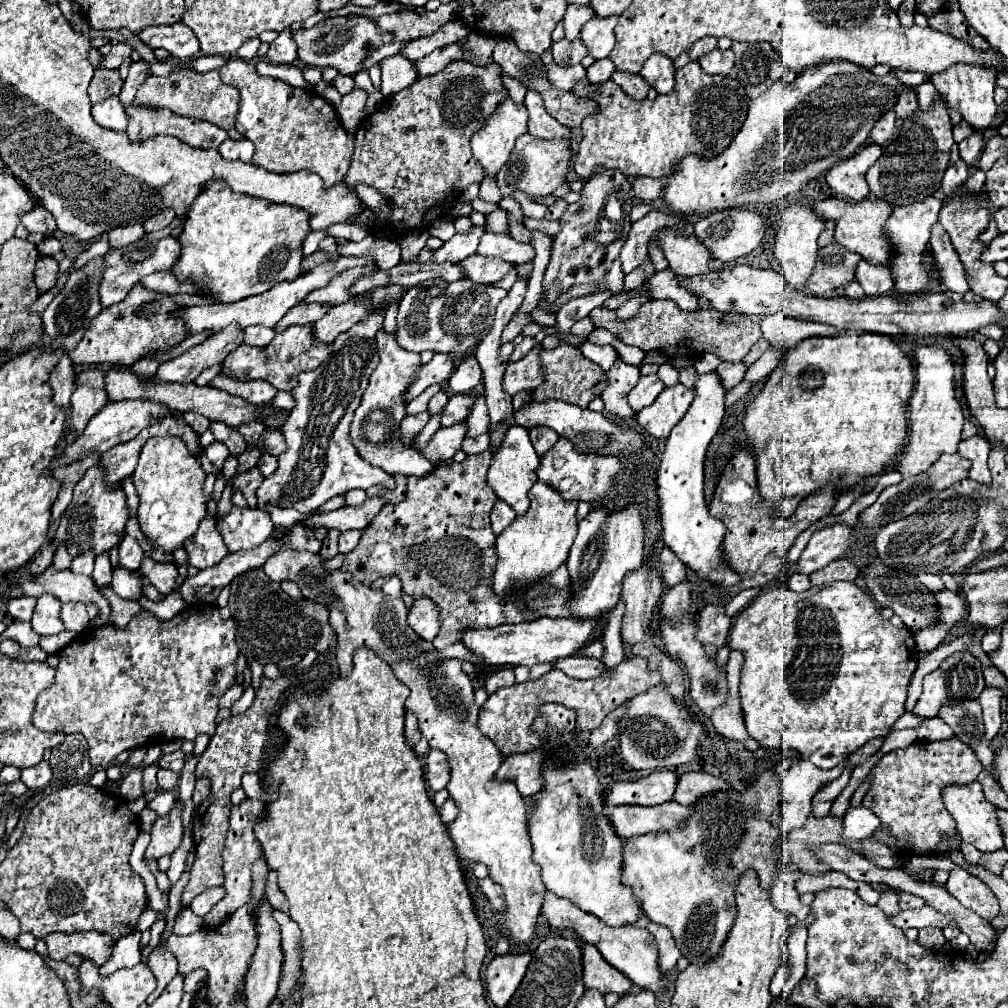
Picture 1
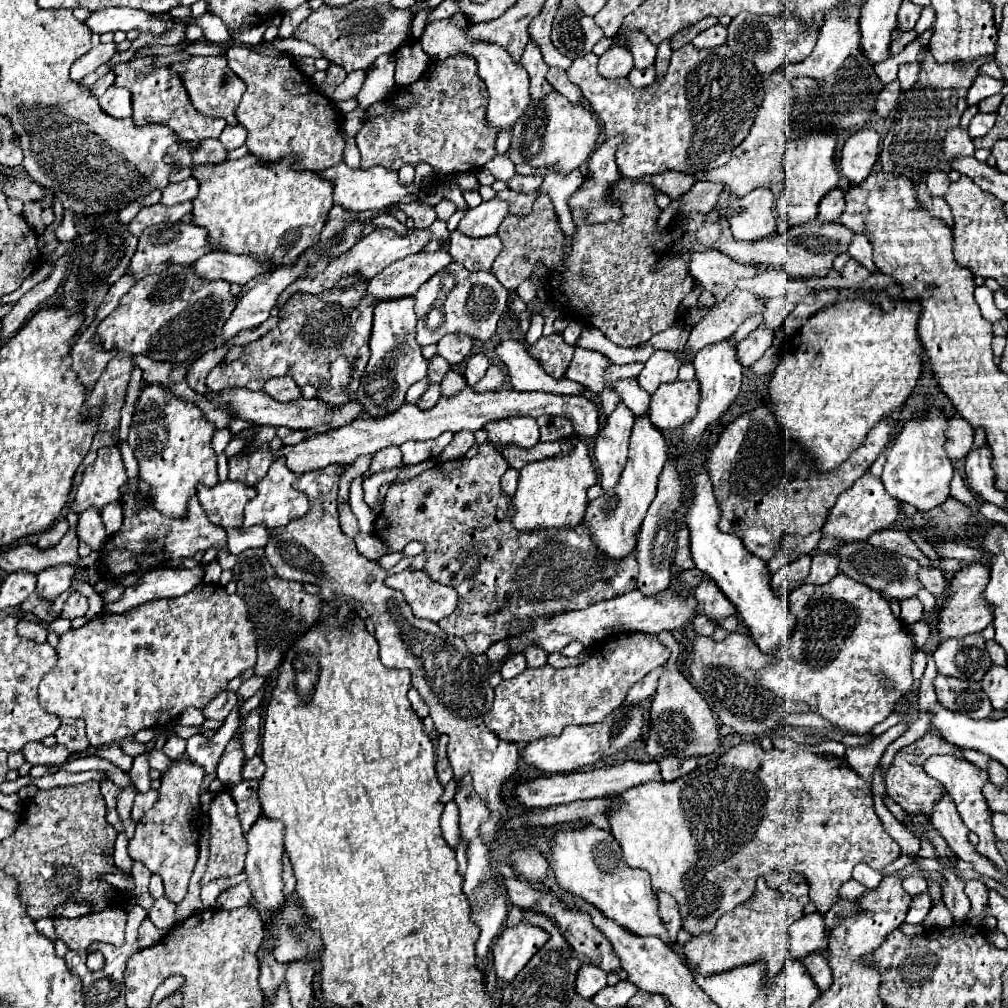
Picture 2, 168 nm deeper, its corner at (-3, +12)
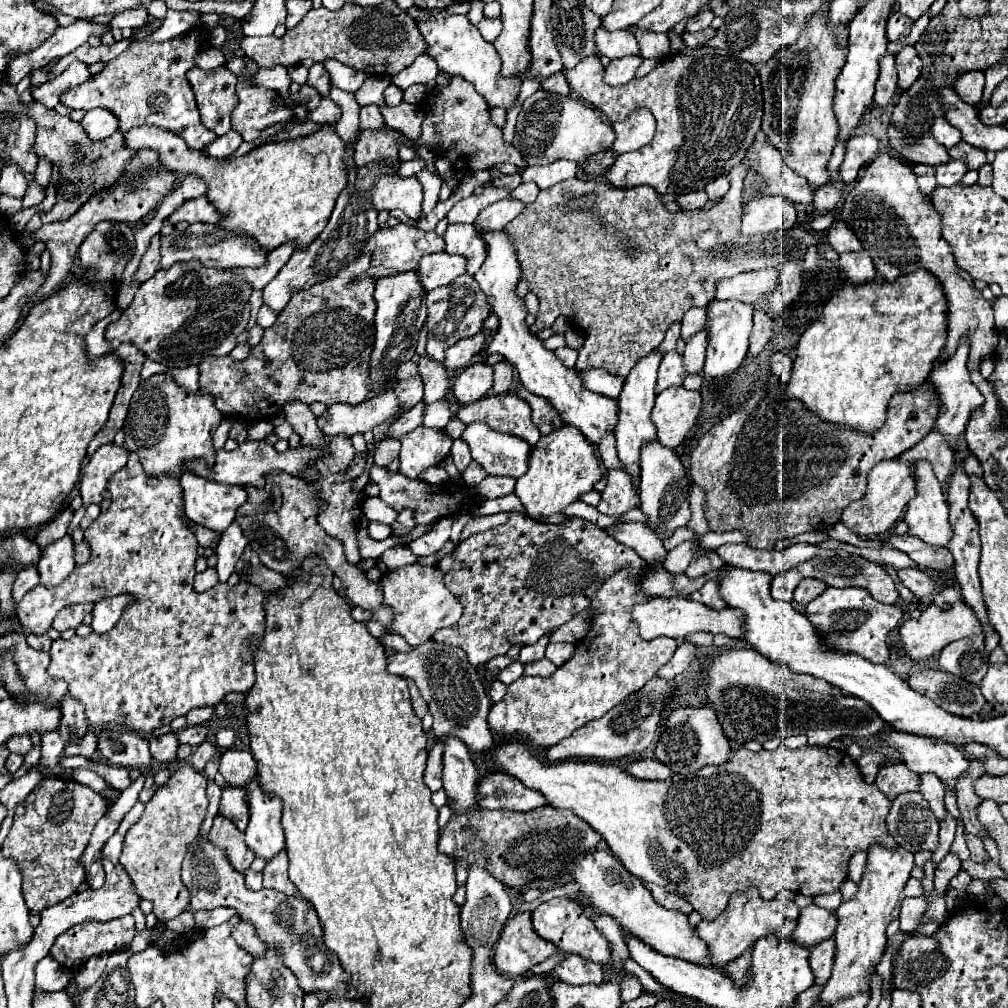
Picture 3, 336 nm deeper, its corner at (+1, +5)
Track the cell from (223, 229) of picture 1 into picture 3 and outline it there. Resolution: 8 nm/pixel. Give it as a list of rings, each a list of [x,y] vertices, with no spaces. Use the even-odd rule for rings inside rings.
[[[325,125],[321,131],[305,135],[305,137],[279,141],[279,143],[265,143],[233,161],[219,161],[219,159],[209,157],[203,151],[189,149],[179,135],[171,131],[159,131],[157,127],[135,127],[125,133],[125,139],[127,139],[127,147],[133,147],[133,149],[147,147],[147,149],[157,151],[167,171],[175,171],[179,175],[197,175],[199,179],[203,179],[207,183],[205,197],[221,215],[221,219],[217,221],[217,227],[225,227],[227,231],[237,231],[245,237],[251,237],[259,243],[261,249],[267,249],[267,251],[289,241],[297,243],[297,251],[307,249],[327,225],[327,219],[335,207],[335,199],[347,185],[345,143],[337,137],[331,125]]]

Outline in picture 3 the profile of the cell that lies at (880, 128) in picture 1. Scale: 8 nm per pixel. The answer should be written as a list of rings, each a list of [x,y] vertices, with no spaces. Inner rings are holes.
[[[883,55],[881,59],[881,73],[877,79],[877,91],[875,91],[875,105],[885,107],[889,105],[891,97],[897,91],[897,75],[895,75],[895,55]]]

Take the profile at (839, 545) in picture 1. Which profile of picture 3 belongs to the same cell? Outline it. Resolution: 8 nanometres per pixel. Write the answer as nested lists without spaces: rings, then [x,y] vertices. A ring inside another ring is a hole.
[[[881,461],[867,475],[865,495],[861,499],[857,499],[857,501],[851,501],[843,509],[843,515],[841,515],[843,523],[863,539],[885,535],[889,529],[895,527],[895,523],[899,521],[899,517],[901,517],[901,513],[903,513],[903,509],[907,505],[907,499],[911,499],[913,493],[915,493],[915,479],[911,479],[909,463]]]

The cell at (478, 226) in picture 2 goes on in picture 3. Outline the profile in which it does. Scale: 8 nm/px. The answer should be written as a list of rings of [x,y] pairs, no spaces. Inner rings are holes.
[[[511,197],[497,201],[497,203],[489,205],[487,209],[483,209],[473,225],[479,233],[481,231],[485,231],[485,233],[487,231],[503,231],[503,227],[523,211],[523,207],[525,205],[521,205],[521,201],[515,201]]]

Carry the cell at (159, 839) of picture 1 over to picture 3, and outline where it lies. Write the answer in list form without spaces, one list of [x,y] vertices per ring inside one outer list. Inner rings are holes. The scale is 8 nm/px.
[[[189,763],[175,765],[167,783],[161,785],[147,803],[143,817],[125,835],[121,865],[135,883],[139,897],[153,901],[153,913],[159,921],[177,917],[189,905],[191,891],[181,881],[181,863],[189,845],[197,839],[201,821],[205,819],[205,785],[205,775],[195,771]]]

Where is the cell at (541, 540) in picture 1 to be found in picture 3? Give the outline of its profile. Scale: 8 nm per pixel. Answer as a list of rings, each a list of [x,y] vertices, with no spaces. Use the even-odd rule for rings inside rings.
[[[565,425],[551,435],[543,435],[531,449],[529,469],[523,477],[517,479],[515,495],[531,519],[547,519],[549,515],[561,513],[567,505],[579,501],[583,493],[593,491],[593,485],[603,477],[599,471],[601,463],[595,457],[589,441],[577,427]]]

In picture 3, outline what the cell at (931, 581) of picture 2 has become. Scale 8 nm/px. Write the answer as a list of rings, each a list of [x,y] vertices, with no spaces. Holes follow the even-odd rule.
[[[899,569],[897,571],[901,583],[913,591],[917,597],[929,597],[935,591],[935,581],[921,569]]]

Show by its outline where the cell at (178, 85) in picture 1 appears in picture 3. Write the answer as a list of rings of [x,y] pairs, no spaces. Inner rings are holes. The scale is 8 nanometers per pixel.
[[[223,65],[209,71],[193,67],[187,71],[187,79],[193,87],[203,125],[217,135],[225,135],[231,129],[229,119],[237,105],[235,73]]]

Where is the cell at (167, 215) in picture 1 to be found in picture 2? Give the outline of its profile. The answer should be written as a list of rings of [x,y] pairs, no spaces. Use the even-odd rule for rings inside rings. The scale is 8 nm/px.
[[[191,176],[179,184],[167,184],[160,203],[165,206],[173,206],[181,202],[192,201],[195,200],[197,192],[199,192],[199,182]]]

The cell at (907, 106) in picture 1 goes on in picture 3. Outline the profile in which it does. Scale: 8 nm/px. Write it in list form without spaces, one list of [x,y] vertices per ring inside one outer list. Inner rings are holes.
[[[905,47],[901,53],[897,53],[895,67],[897,67],[897,75],[899,75],[899,87],[909,89],[921,71],[921,59],[919,59],[915,47]]]

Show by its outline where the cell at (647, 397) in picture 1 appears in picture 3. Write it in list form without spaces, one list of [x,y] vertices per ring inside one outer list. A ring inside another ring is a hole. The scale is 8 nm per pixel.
[[[675,351],[665,353],[663,359],[661,359],[661,365],[659,365],[659,377],[657,377],[655,393],[661,393],[661,391],[665,391],[667,387],[673,387],[673,385],[681,385],[685,377],[687,377],[687,371],[683,369],[681,355],[675,353]]]

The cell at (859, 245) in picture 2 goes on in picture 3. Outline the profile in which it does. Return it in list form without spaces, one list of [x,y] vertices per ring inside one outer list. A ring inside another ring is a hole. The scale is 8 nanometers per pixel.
[[[841,221],[831,225],[827,239],[837,253],[861,253],[863,251],[863,245],[859,243],[859,239],[855,239],[855,235],[851,235],[847,225]]]

